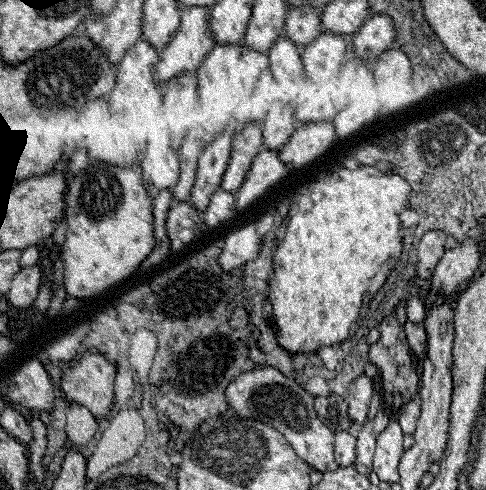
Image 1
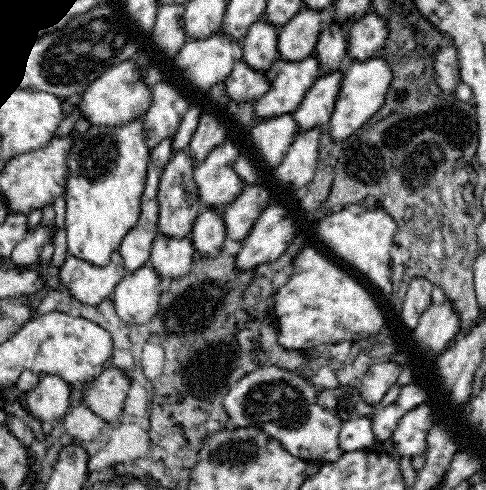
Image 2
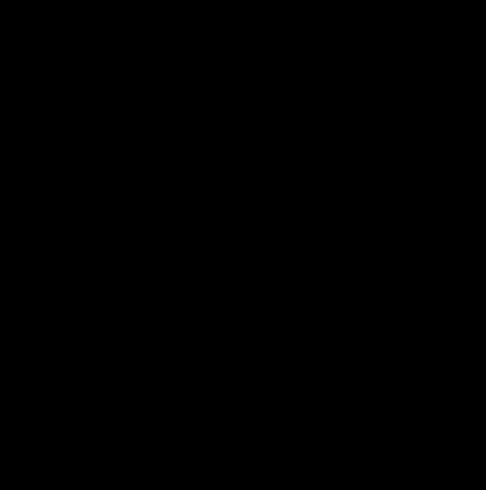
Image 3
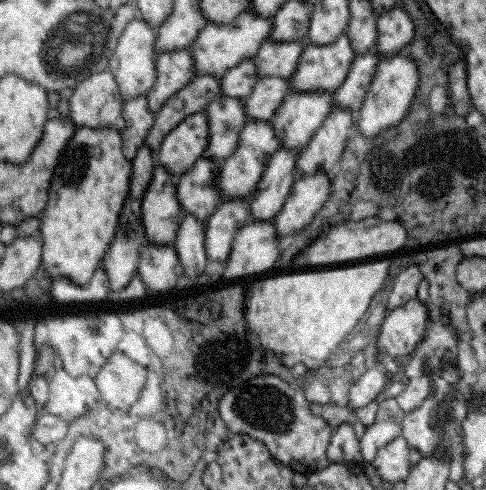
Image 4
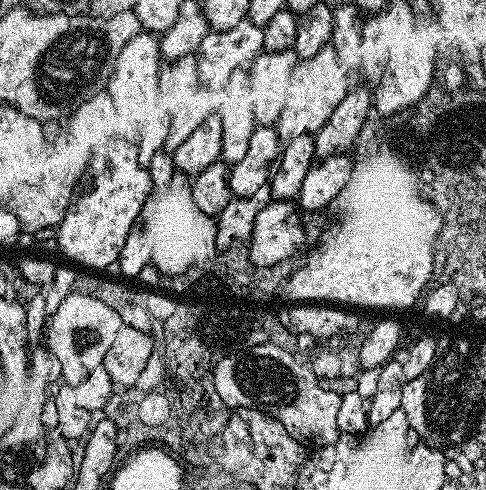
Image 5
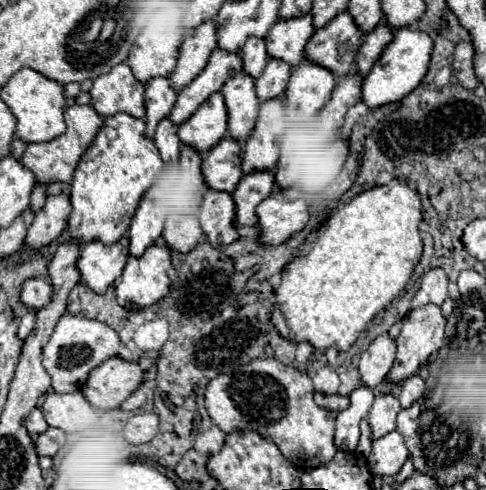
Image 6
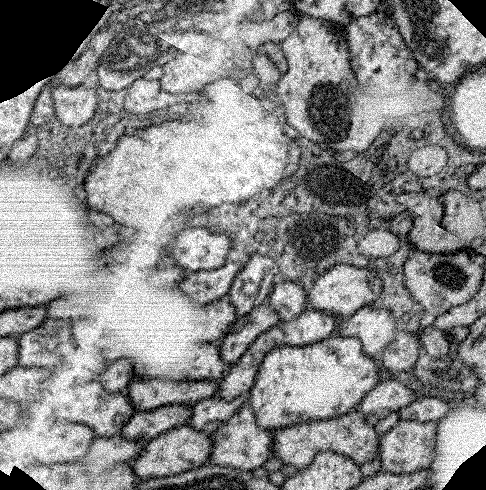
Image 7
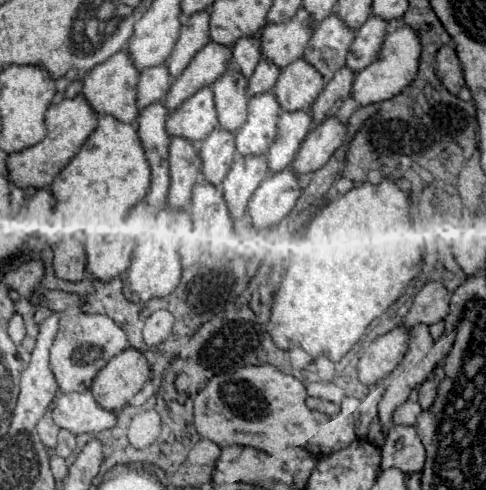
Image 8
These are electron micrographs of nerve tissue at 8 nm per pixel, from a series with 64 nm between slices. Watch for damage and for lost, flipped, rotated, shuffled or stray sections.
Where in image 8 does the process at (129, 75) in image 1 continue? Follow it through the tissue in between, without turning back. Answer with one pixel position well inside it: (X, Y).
(154, 37)

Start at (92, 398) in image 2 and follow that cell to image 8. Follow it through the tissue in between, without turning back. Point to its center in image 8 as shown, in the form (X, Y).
(127, 373)

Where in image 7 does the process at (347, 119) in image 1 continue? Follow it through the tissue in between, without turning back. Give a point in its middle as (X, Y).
(12, 322)

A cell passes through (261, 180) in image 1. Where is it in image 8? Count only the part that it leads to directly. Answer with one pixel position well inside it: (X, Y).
(256, 135)

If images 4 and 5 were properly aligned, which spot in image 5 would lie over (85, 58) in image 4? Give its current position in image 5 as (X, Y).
(75, 86)

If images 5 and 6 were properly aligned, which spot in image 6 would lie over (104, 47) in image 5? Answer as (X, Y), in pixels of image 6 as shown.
(121, 28)

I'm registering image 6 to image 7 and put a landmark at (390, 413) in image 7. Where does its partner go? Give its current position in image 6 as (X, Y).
(46, 199)

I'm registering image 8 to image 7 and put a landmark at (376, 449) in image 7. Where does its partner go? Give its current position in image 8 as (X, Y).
(2, 180)

